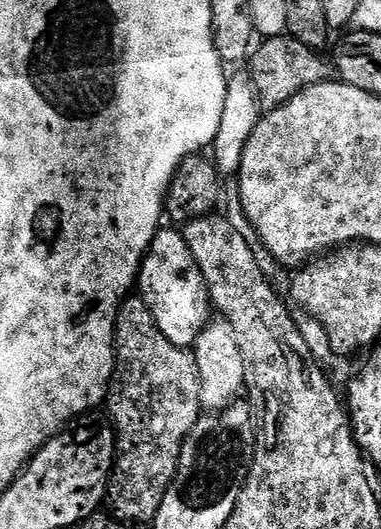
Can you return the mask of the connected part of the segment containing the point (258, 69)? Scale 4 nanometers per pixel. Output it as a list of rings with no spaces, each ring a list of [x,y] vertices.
[[[285,33],[274,37],[267,37],[262,42],[262,45],[258,48],[258,46],[251,52],[251,55],[249,56],[249,66],[250,66],[250,73],[252,78],[256,80],[256,86],[257,86],[257,98],[259,101],[259,104],[265,109],[265,110],[274,110],[275,108],[279,107],[282,104],[286,104],[292,96],[295,96],[296,93],[302,92],[303,89],[306,87],[311,87],[314,84],[320,84],[324,82],[331,82],[336,75],[336,67],[335,64],[330,60],[330,62],[326,61],[324,58],[322,58],[322,55],[319,52],[316,52],[315,50],[312,50],[308,48],[304,43],[298,41],[297,38],[294,38],[293,36]]]

